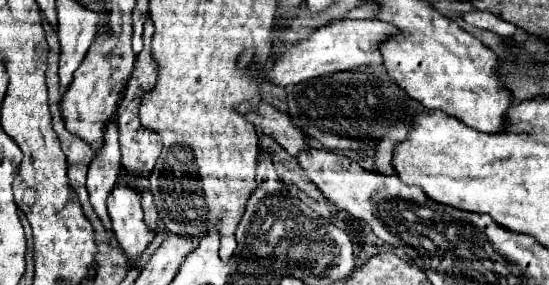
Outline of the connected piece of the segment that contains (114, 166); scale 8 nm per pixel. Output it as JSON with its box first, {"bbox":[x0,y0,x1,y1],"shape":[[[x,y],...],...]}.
{"bbox":[88,119,122,229],"shape":[[[112,119],[104,127],[104,143],[100,151],[96,151],[96,157],[92,159],[88,167],[88,193],[90,203],[98,217],[102,219],[104,227],[110,229],[110,217],[106,211],[106,197],[112,191],[112,187],[120,181],[122,169],[120,169],[120,149],[118,149],[118,131],[116,131],[116,119]]]}

